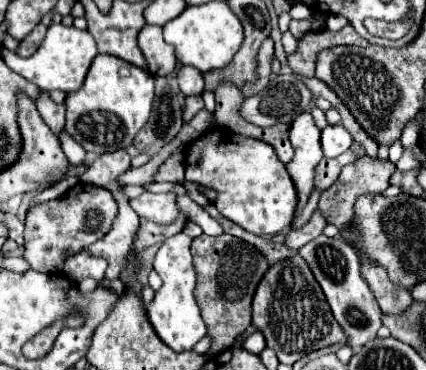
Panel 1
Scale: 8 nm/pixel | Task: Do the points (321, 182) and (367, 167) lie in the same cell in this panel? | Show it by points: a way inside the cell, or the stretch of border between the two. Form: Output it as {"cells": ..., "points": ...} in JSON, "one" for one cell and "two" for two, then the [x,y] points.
{"cells":"two","points":[[322,191],[331,188],[332,184],[336,183],[341,171],[348,164],[354,163],[357,159],[361,158]]}

